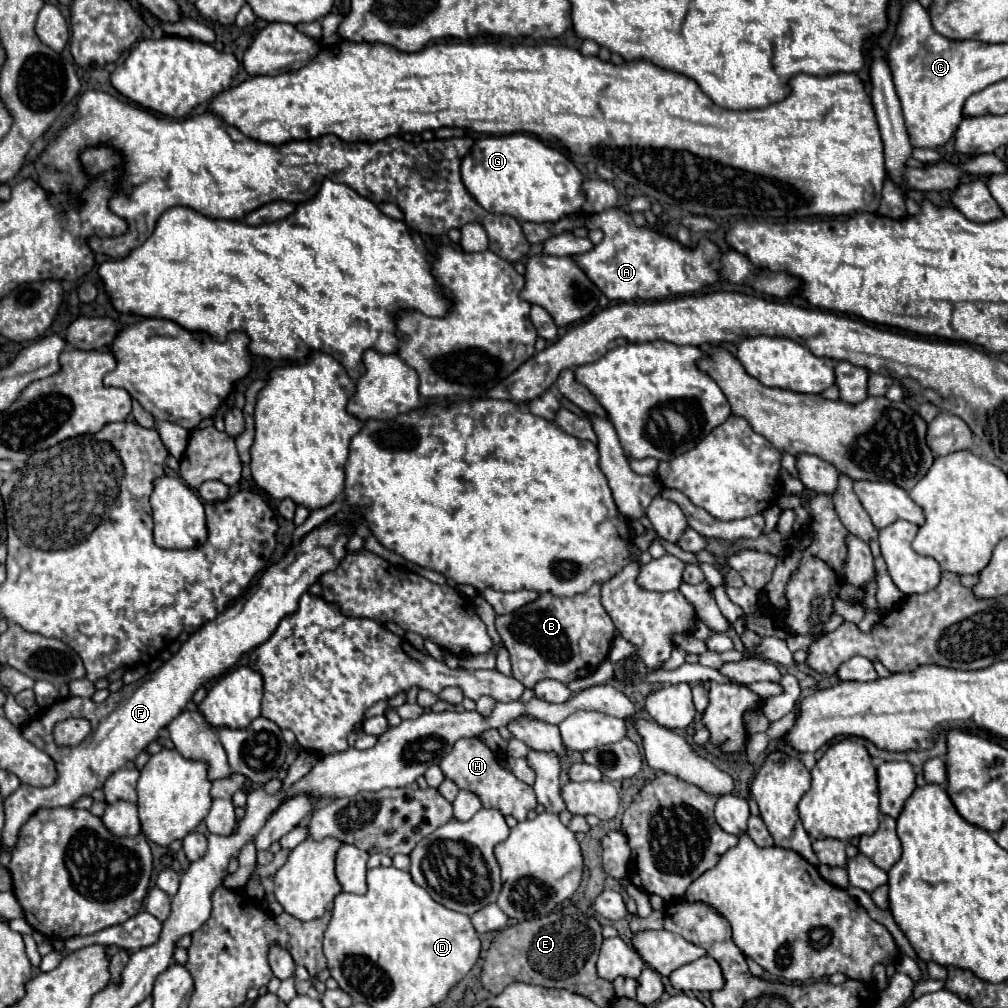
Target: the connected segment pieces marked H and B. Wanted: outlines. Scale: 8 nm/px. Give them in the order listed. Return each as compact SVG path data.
M478 737L472 739L460 739L456 741L454 749L440 761L442 773L452 779L460 789L470 791L480 797L482 807L494 807L500 809L504 815L512 815L518 821L524 821L528 811L536 807L536 795L530 785L514 777L508 769L500 765L498 755Z
M592 585L588 593L574 597L554 597L550 593L542 593L534 603L524 605L524 609L498 615L496 631L510 651L512 675L526 687L534 687L544 679L570 683L590 675L592 663L596 671L600 663L606 661L612 641L620 637L620 631L614 627L600 603L600 585Z

